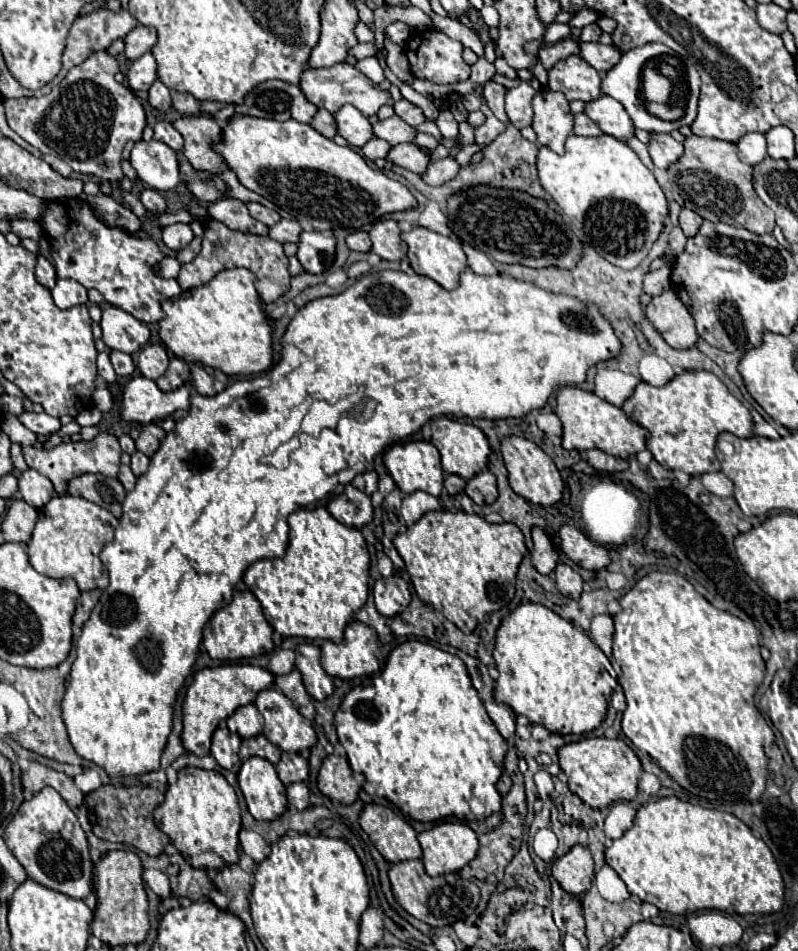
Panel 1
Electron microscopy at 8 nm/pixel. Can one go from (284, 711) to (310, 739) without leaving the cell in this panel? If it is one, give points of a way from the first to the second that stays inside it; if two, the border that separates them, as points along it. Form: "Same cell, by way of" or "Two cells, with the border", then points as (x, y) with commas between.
Same cell, by way of (288, 729), (303, 744)

